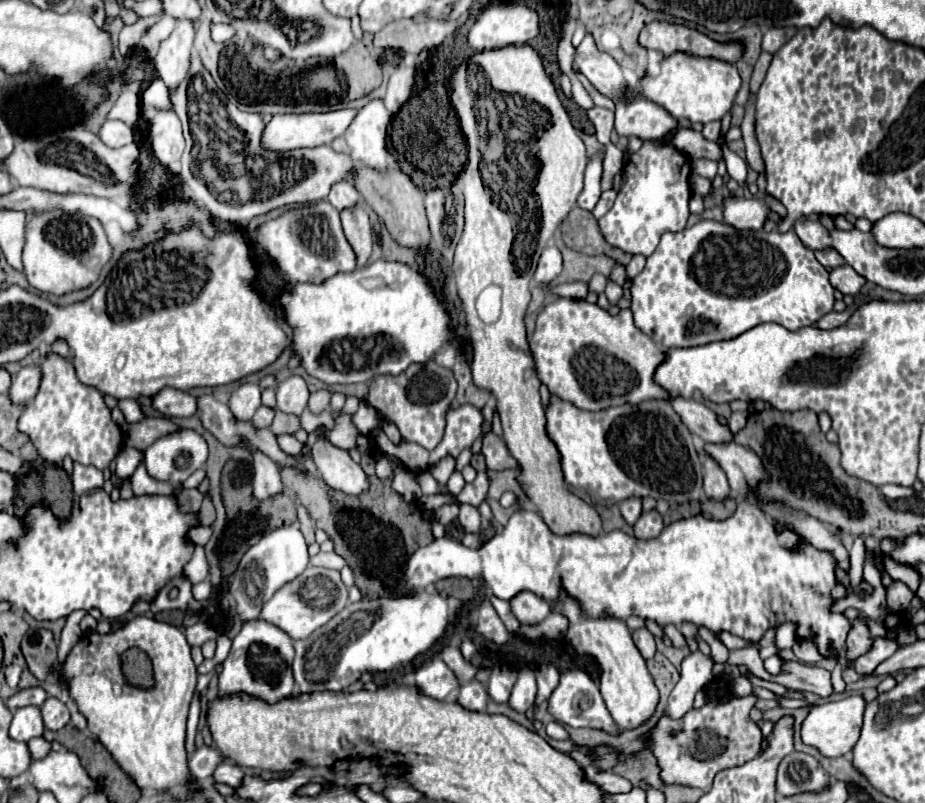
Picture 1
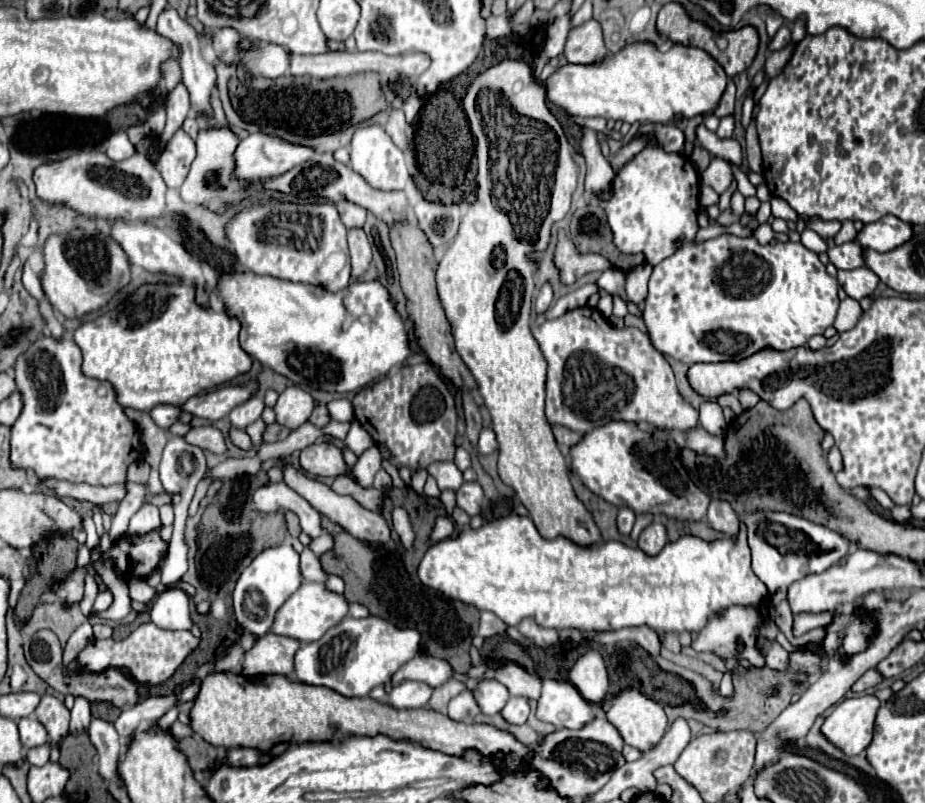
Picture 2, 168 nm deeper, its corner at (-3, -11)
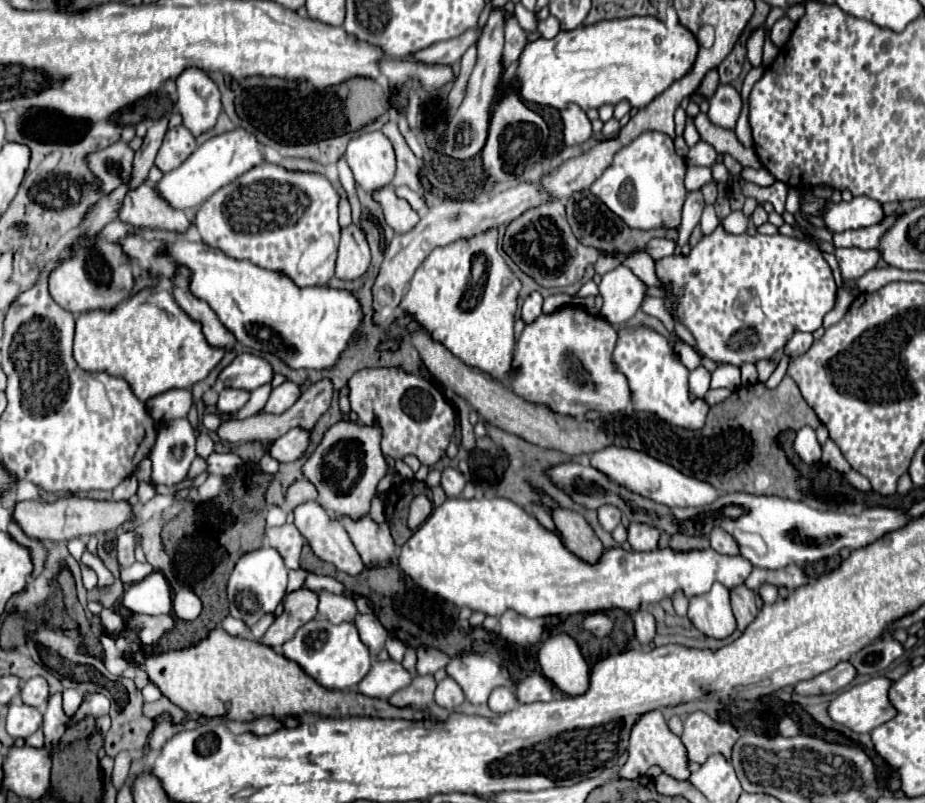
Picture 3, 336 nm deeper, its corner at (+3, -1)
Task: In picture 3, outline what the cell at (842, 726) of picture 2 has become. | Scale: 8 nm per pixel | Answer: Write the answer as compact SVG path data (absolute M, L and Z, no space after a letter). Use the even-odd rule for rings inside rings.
M879 675L839 693L829 705L831 719L855 733L869 733L891 721L897 715L897 709L889 701L891 683L891 679Z

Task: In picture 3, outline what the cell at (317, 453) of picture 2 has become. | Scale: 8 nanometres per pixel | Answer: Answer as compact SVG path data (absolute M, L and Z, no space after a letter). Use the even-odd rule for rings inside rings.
M289 429L285 435L277 437L271 447L269 447L269 455L273 459L277 459L279 463L289 463L299 459L301 455L305 455L309 445L309 433L305 433L303 429Z

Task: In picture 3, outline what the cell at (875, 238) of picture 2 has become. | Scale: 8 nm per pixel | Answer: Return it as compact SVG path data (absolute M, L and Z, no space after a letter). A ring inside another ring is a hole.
M863 195L839 203L827 199L823 207L823 223L833 233L875 225L877 221L881 221L881 217L883 217L881 203Z

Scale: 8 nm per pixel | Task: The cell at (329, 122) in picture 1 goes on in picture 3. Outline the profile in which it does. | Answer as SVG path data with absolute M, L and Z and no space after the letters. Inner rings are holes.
M237 127L223 135L211 137L201 147L197 147L183 165L161 177L157 191L173 209L197 209L197 205L209 199L221 185L229 185L229 181L235 181L235 177L249 171L253 165L259 165L261 161L263 155L257 139L249 131Z

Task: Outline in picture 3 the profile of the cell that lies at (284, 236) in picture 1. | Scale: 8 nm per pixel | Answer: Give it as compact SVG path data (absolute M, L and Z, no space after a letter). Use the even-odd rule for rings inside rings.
M263 161L261 165L249 169L229 185L215 191L203 205L199 205L195 215L195 227L203 243L221 249L233 259L247 259L257 267L277 271L289 277L295 285L327 285L335 271L335 257L339 245L339 223L337 223L339 193L327 181L325 175L289 171L281 165Z

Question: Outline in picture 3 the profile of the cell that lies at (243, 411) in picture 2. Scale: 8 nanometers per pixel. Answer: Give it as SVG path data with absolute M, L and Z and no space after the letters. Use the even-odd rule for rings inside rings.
M225 387L225 389L221 389L221 393L219 393L217 409L223 411L223 413L235 413L235 411L239 411L247 401L249 401L249 391Z

